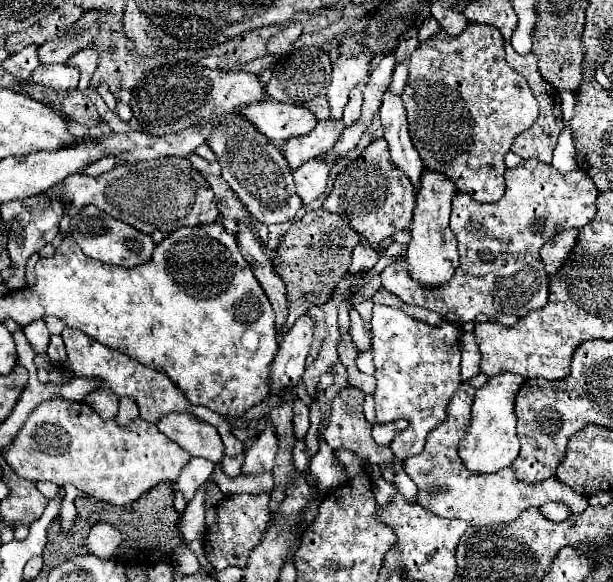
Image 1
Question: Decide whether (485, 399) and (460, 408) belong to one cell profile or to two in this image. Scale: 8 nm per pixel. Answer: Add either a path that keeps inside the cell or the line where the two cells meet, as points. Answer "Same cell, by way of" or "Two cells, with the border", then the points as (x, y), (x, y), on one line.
Two cells, with the border (489, 377), (488, 382), (475, 393), (471, 411), (472, 421), (470, 422), (466, 437), (459, 445), (460, 458), (462, 458), (464, 463)

